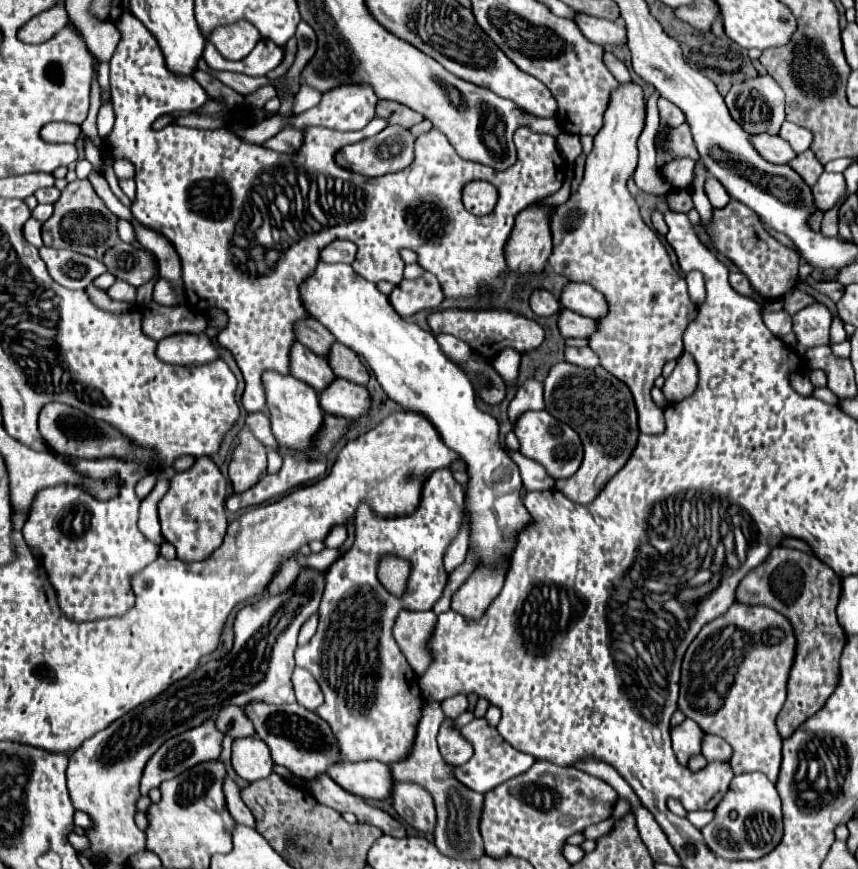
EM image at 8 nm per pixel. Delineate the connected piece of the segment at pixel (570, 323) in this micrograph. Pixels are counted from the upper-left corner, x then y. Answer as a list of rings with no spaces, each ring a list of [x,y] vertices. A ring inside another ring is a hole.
[[[563,310],[559,316],[559,330],[565,338],[589,338],[593,332],[597,332],[597,320]]]

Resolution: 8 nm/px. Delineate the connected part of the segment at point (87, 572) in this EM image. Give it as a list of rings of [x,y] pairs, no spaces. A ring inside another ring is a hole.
[[[71,460],[73,468],[91,480],[119,480],[119,494],[109,500],[97,500],[91,494],[83,492],[79,486],[61,484],[39,490],[33,498],[33,506],[29,518],[23,526],[23,538],[27,546],[37,556],[37,562],[45,568],[47,580],[55,590],[57,606],[61,612],[73,622],[89,622],[99,618],[123,616],[135,606],[135,594],[131,586],[131,578],[139,574],[147,564],[151,564],[159,556],[159,546],[153,546],[137,528],[139,520],[139,498],[135,494],[135,484],[149,474],[149,468],[135,462],[119,462],[119,460]],[[75,540],[85,540],[85,568],[83,568],[83,546],[75,546]]]

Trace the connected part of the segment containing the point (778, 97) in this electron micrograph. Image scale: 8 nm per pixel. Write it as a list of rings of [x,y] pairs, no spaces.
[[[757,76],[751,80],[745,80],[741,84],[735,84],[727,96],[725,104],[733,116],[733,120],[749,134],[779,134],[781,124],[785,122],[785,94],[781,86],[771,76]]]

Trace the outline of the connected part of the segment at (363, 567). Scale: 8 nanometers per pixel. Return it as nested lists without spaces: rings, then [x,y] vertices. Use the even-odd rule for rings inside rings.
[[[443,468],[433,472],[433,476],[423,486],[423,496],[417,512],[403,518],[375,518],[367,514],[367,508],[357,512],[355,520],[355,542],[353,546],[327,570],[327,584],[319,606],[319,628],[315,636],[295,650],[295,664],[313,674],[325,694],[325,702],[317,708],[317,714],[329,722],[333,732],[337,732],[337,740],[341,744],[341,752],[345,752],[347,760],[363,762],[363,760],[379,760],[385,764],[395,764],[405,760],[415,744],[417,726],[423,716],[425,700],[421,696],[415,672],[405,660],[393,638],[393,626],[401,610],[411,612],[427,612],[433,604],[443,596],[443,588],[447,584],[447,572],[443,568],[443,554],[457,534],[463,512],[463,486],[453,478],[453,472]],[[381,554],[397,554],[405,558],[411,566],[411,578],[407,582],[407,590],[403,596],[389,594],[381,582],[377,580],[377,560]]]

